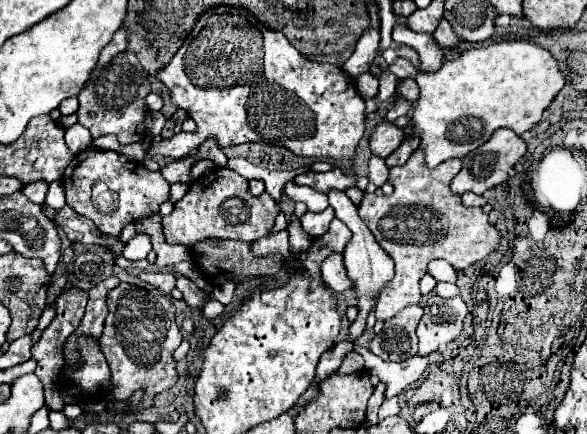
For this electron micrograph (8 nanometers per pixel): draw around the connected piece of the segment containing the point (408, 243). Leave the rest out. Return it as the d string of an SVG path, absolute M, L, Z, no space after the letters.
M413 152L403 166L391 168L389 182L395 188L391 196L363 196L359 216L381 248L393 258L397 270L397 276L381 290L377 300L377 320L389 320L401 308L421 300L419 280L425 276L427 264L433 258L443 258L451 262L455 270L465 270L499 248L501 234L489 222L489 214L481 208L463 206L461 196L449 188L461 166L463 162L459 158L451 158L437 168L427 168L423 152Z

